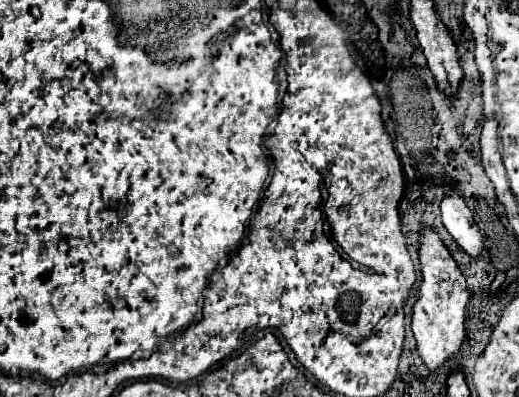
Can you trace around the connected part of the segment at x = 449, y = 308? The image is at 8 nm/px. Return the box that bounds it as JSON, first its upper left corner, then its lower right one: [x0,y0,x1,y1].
[413,226,469,370]

